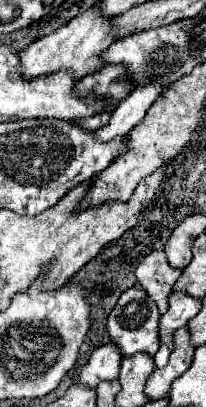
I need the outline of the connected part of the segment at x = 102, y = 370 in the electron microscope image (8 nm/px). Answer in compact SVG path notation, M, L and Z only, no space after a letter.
M109 343L109 345L97 347L91 353L87 365L83 367L83 371L79 375L81 385L97 389L99 381L113 381L113 379L117 379L119 363L121 363L121 353L119 353L117 345Z

